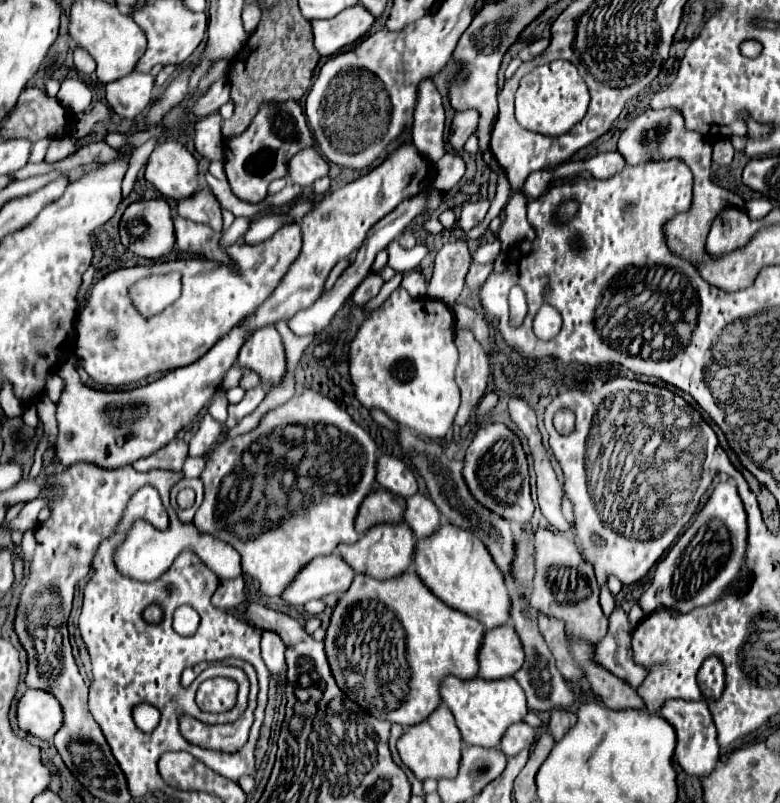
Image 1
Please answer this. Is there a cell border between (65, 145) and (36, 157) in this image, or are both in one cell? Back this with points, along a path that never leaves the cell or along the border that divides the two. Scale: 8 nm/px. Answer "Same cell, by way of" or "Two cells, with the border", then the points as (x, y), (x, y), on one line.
Two cells, with the border (44, 160), (49, 148), (49, 143), (52, 141), (52, 138)

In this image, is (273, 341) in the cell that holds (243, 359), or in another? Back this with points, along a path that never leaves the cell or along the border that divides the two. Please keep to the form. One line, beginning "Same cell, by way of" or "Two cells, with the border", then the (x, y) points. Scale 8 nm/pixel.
Same cell, by way of (246, 361)

